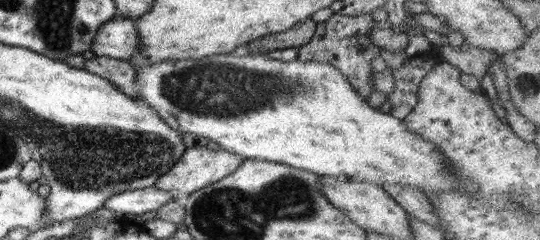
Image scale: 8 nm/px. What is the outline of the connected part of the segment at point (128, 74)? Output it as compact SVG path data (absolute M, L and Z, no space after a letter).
M95 55L94 58L86 60L84 70L108 79L108 82L118 86L124 94L139 98L135 85L135 68L128 61Z

